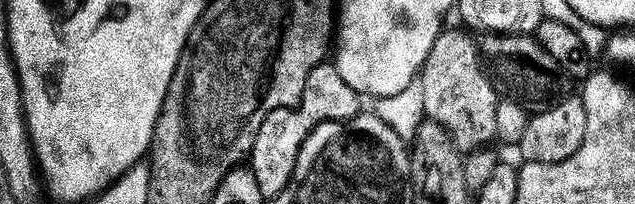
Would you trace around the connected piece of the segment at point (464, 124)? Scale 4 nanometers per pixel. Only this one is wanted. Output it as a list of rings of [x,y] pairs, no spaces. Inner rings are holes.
[[[443,27],[432,48],[428,51],[420,71],[420,79],[424,86],[424,110],[429,119],[436,121],[450,132],[454,144],[463,153],[473,152],[474,149],[485,148],[496,137],[496,106],[500,94],[490,83],[490,77],[484,71],[482,54],[478,51],[478,40],[465,27]]]

